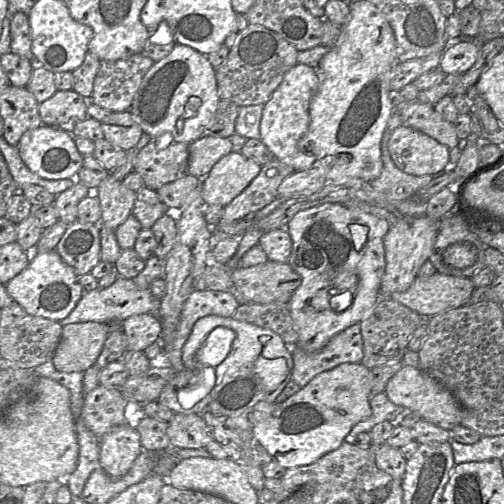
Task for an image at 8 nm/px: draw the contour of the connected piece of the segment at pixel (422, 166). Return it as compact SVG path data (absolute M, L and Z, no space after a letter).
M405 124L392 131L388 150L398 169L415 176L440 172L449 162L447 146Z

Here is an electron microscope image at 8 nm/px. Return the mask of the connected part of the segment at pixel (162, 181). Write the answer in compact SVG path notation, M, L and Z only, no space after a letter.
M155 141L149 142L136 155L133 170L143 178L145 187L158 190L188 174L189 144L171 143L165 149L158 149Z

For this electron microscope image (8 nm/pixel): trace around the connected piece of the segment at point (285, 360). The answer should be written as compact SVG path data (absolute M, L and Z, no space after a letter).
M209 315L197 320L183 346L182 359L186 368L198 367L196 355L207 336L217 327L226 327L235 332L231 350L223 362L215 367L216 382L210 394L208 410L227 417L227 424L235 429L242 440L242 457L236 463L247 474L256 491L265 488L263 467L259 464L257 444L248 414L259 401L275 402L277 396L291 380L293 357L291 348L275 332L259 326L239 321L233 317Z

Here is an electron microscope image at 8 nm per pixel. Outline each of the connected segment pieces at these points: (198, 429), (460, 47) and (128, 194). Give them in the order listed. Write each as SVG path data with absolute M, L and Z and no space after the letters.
M174 414L168 422L167 435L174 449L205 448L214 440L204 419L199 414Z
M455 40L442 51L439 68L445 74L464 74L477 61L481 44L476 40Z
M111 173L98 185L97 190L102 213L100 224L116 230L132 214L137 193L126 188Z

